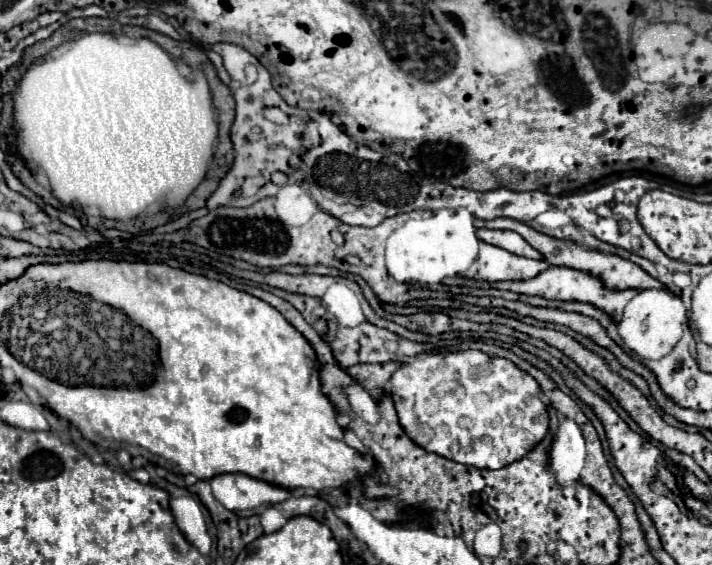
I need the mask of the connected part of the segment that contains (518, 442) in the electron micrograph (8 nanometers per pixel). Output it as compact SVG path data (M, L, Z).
M478 349L416 357L412 363L400 365L390 377L390 395L406 435L428 453L478 469L502 469L520 461L546 437L550 415L540 393L542 389L530 373L516 367L510 359L492 357Z

